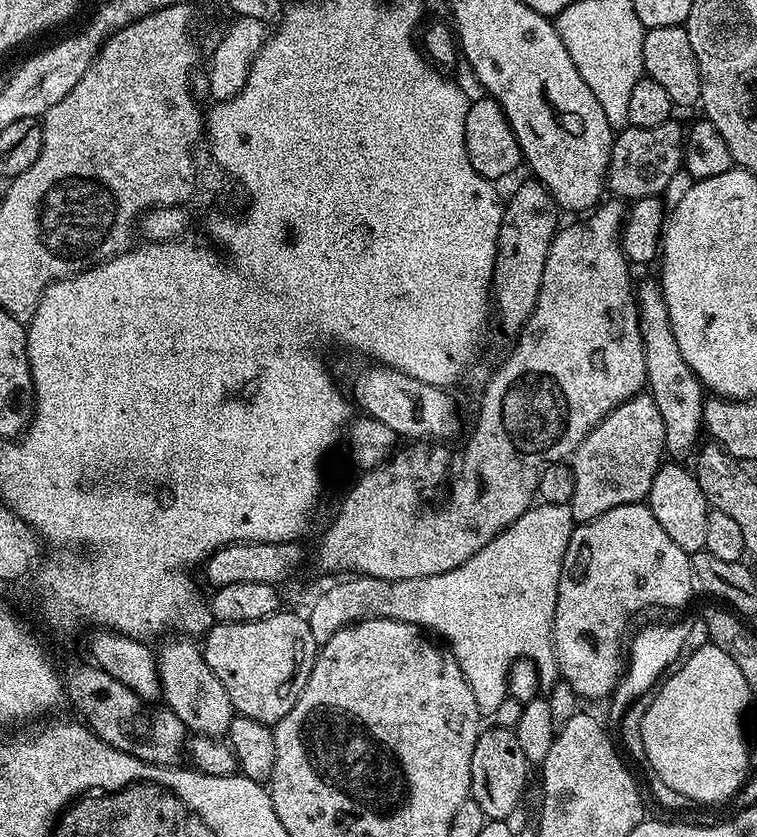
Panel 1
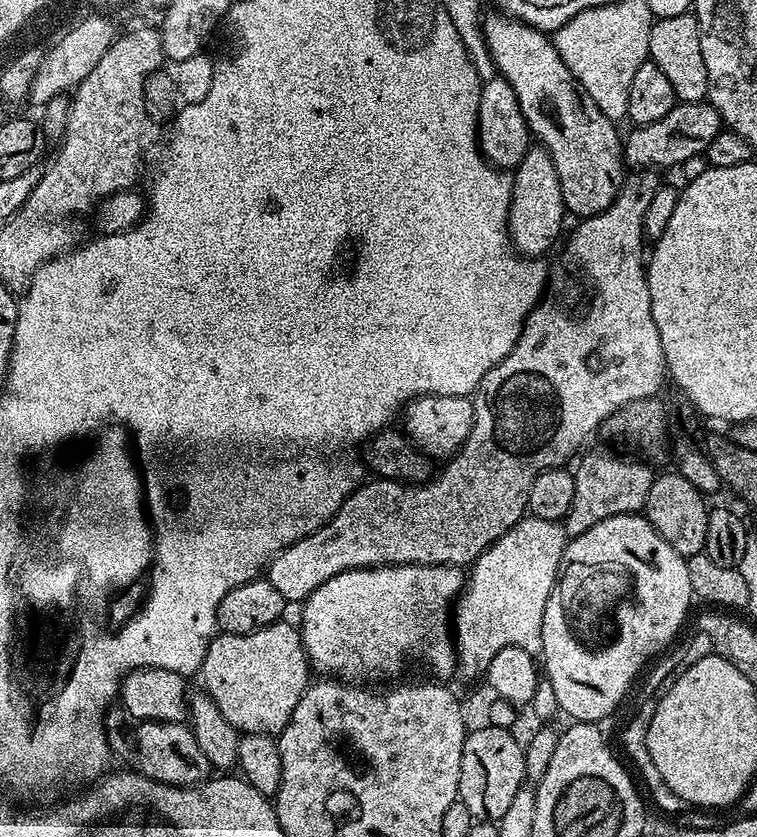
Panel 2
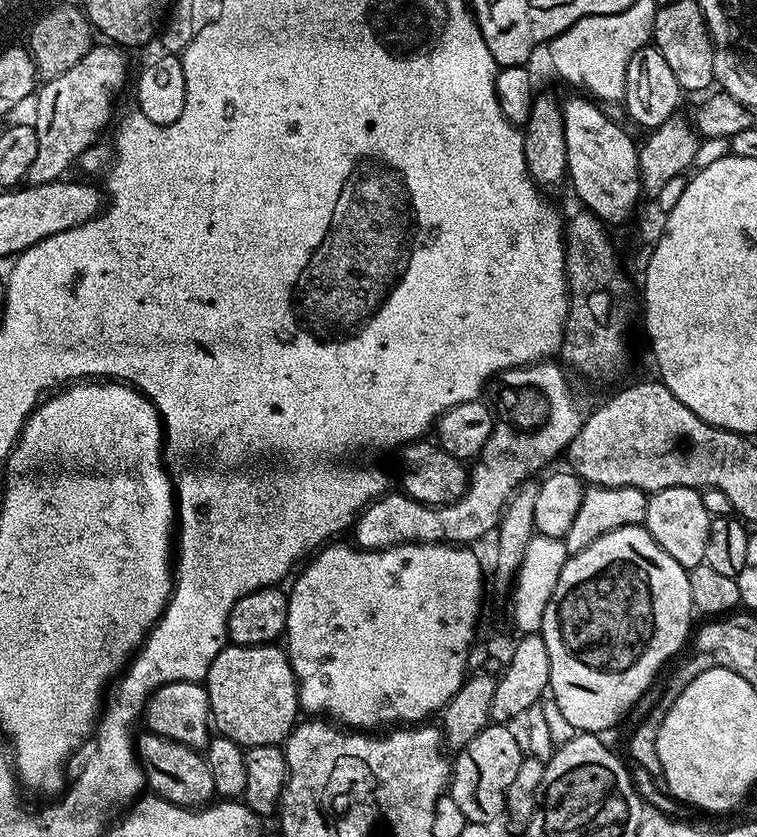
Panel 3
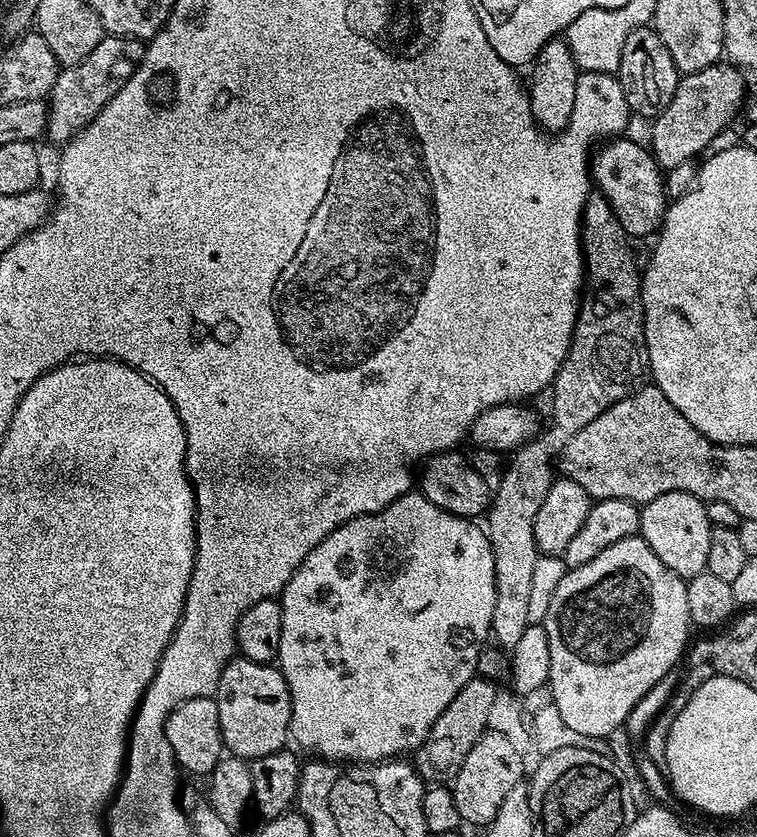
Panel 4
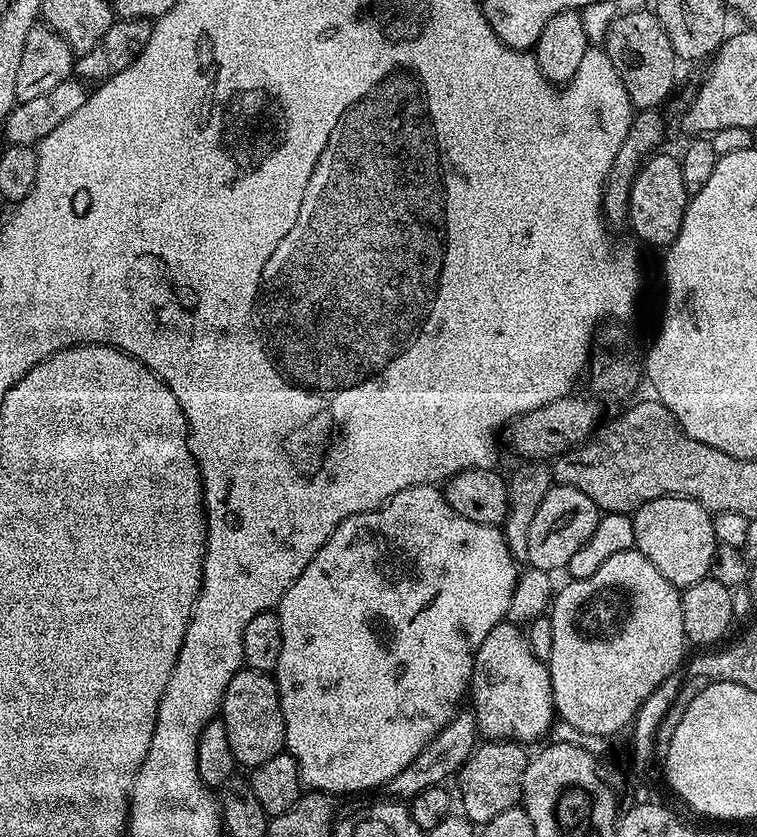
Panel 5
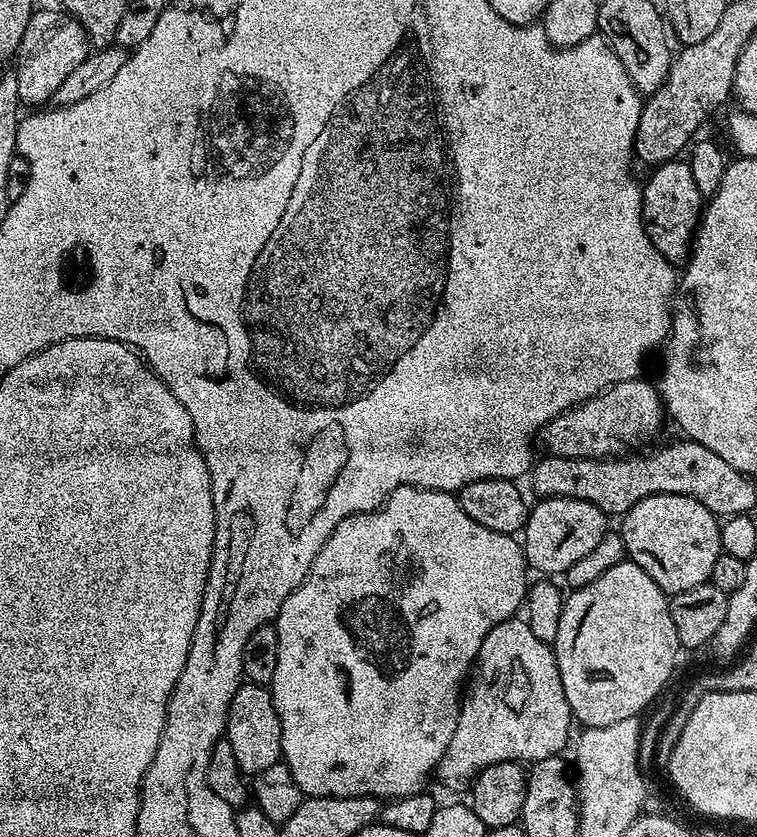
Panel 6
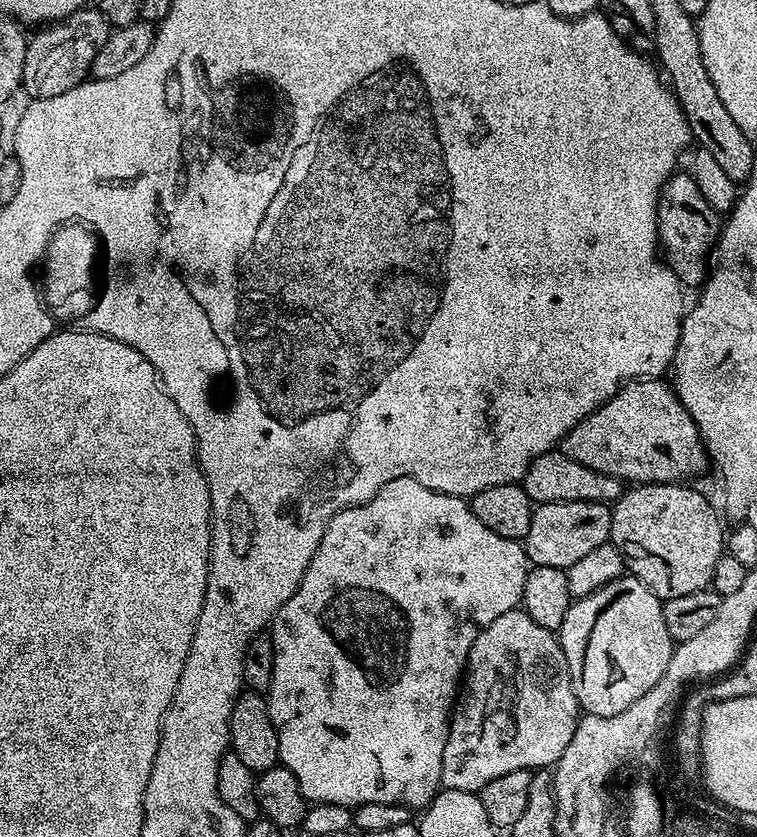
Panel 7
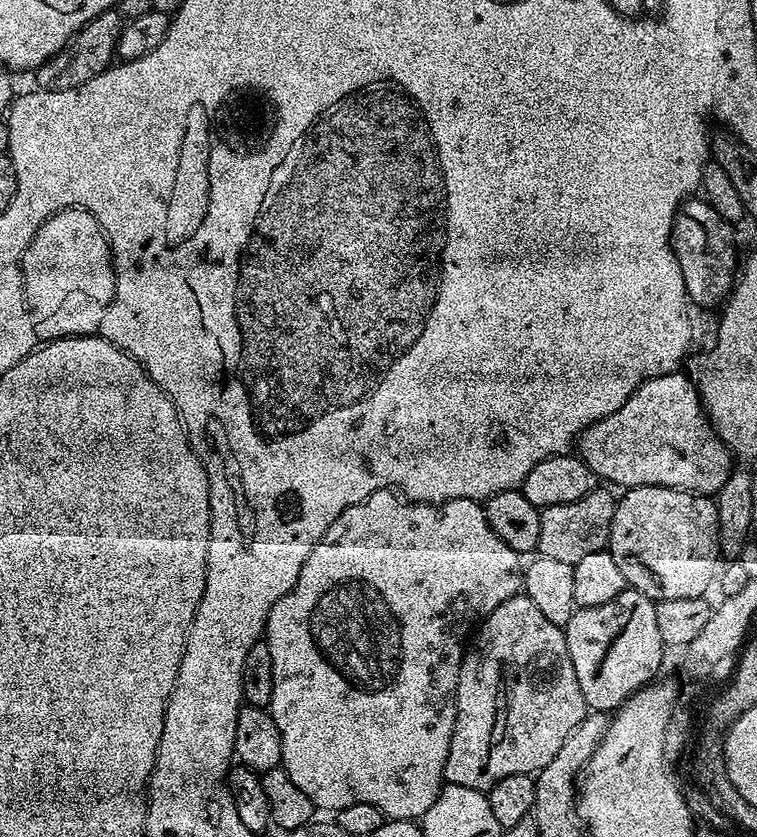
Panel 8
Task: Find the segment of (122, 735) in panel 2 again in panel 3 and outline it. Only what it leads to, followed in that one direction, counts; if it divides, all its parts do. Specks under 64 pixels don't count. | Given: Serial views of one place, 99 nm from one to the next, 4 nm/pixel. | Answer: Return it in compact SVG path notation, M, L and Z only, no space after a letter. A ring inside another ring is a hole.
M144 734L136 741L136 755L144 770L147 787L155 795L183 808L201 809L216 796L207 759L197 749L187 748L164 736Z

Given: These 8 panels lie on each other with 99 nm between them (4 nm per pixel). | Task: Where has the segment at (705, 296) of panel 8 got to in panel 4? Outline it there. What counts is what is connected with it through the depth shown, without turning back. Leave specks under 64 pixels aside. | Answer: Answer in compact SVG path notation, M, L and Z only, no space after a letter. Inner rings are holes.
M612 138L603 145L600 153L595 153L590 164L594 184L610 202L622 230L629 238L659 233L664 223L664 213L668 211L670 197L664 186L665 173L647 147L635 144L625 138Z

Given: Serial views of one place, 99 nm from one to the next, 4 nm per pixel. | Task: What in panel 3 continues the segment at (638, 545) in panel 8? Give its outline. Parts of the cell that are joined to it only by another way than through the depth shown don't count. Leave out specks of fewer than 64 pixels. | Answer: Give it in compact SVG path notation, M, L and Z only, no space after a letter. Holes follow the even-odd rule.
M674 486L649 495L643 527L647 528L654 542L658 542L658 546L662 546L662 550L666 550L674 562L678 562L678 566L691 570L704 563L706 538L710 538L712 518L706 506L702 506L702 498L697 489Z

